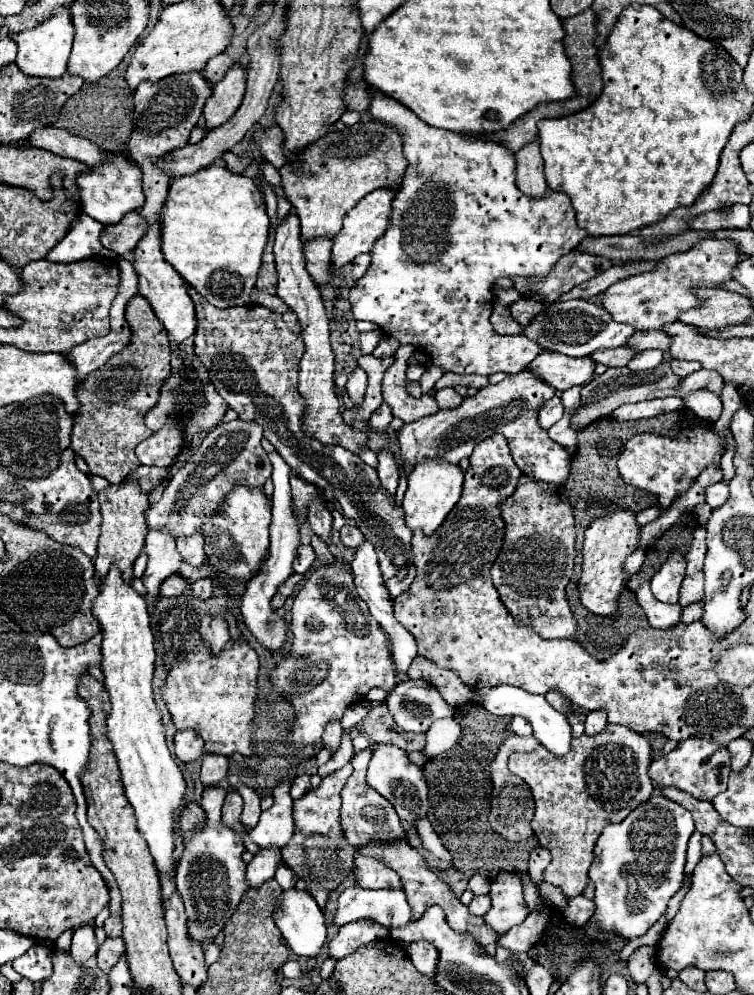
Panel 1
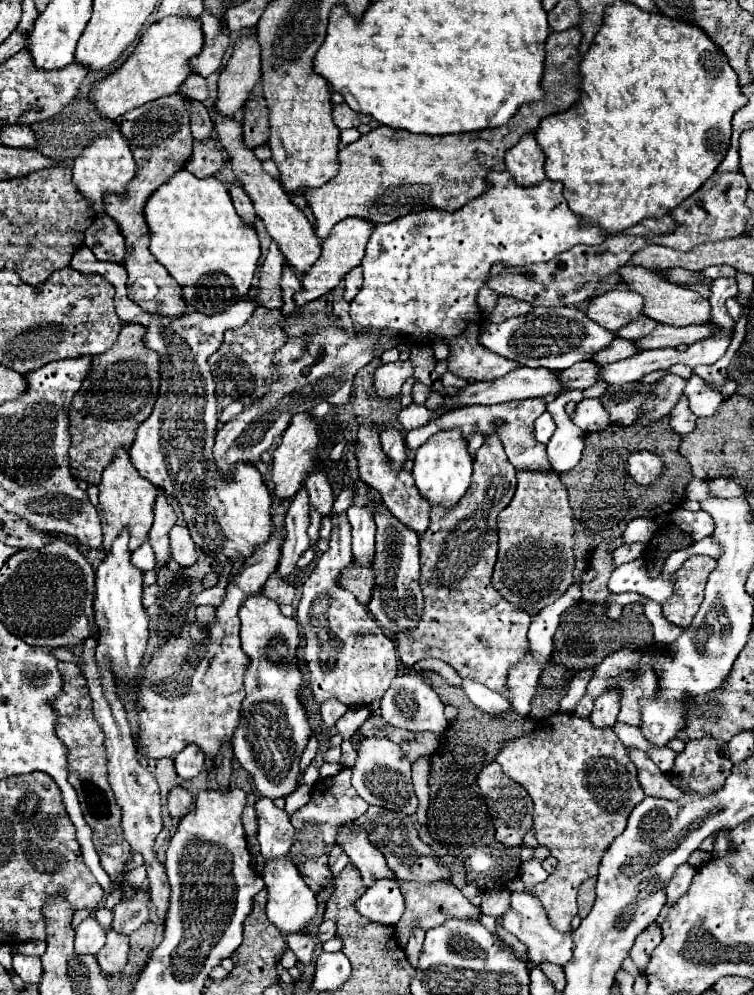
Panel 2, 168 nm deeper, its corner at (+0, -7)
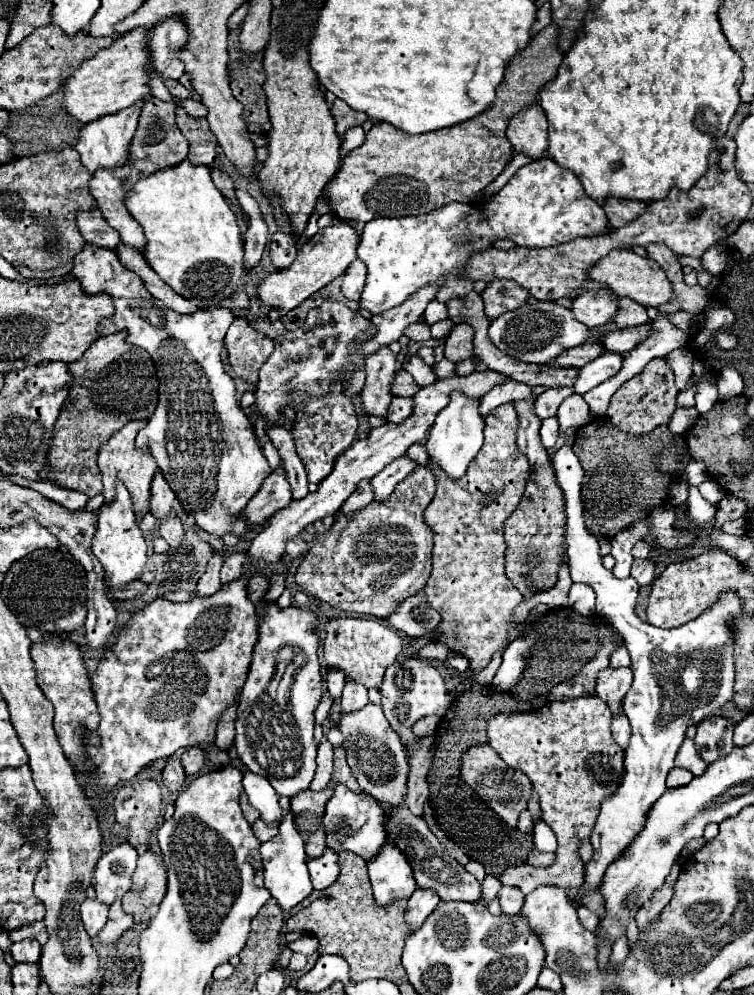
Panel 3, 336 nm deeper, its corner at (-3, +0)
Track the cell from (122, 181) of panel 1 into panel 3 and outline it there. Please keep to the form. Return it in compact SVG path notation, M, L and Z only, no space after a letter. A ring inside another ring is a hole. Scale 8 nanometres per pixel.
M137 101L135 105L131 105L127 109L121 109L119 113L111 113L107 117L101 117L101 119L95 119L95 121L87 123L79 131L79 141L77 141L75 149L81 155L81 163L83 163L85 169L89 169L93 173L99 167L111 169L111 167L127 163L129 141L131 141L131 137L133 137L133 133L137 129L137 117L139 117L143 105L145 105L145 101Z

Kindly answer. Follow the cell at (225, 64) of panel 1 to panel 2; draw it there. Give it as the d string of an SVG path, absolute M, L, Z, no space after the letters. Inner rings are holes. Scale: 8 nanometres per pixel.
M190 74L188 80L180 86L180 94L184 94L190 100L204 102L208 98L208 84L206 78L200 74Z

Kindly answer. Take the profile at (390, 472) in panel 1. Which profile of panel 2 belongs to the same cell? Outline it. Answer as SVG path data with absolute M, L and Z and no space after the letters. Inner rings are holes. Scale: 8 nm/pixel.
M388 426L382 434L380 434L380 444L384 454L388 456L388 460L392 462L392 468L400 470L406 462L406 446L404 446L404 438L400 434L400 430Z

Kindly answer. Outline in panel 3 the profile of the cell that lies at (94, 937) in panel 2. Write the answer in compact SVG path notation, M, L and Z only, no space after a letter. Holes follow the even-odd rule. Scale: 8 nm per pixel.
M85 899L81 903L81 921L89 937L95 937L103 929L107 921L107 911L109 911L109 905L105 905L99 899Z

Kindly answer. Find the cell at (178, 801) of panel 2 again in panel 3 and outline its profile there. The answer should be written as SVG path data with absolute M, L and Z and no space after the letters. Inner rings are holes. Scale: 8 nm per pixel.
M171 757L163 767L163 785L171 793L179 793L183 789L183 783L185 783L185 771L183 771L181 759L179 757Z

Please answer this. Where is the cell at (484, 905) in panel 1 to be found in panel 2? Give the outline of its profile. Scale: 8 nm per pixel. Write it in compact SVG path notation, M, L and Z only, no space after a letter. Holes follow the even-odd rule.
M490 890L490 892L484 892L480 910L482 910L482 914L498 918L508 910L508 904L510 904L508 890Z

